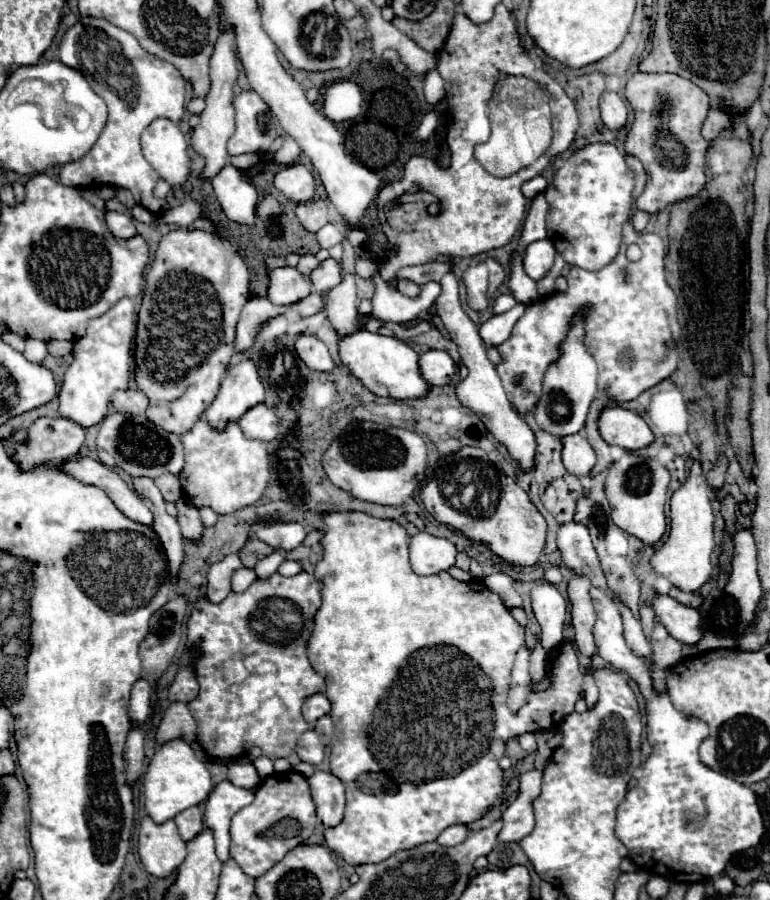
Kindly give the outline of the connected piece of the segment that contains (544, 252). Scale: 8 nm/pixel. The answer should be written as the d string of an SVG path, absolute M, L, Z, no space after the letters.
M546 238L528 244L528 248L524 250L524 272L532 280L540 280L550 270L554 256L556 256L554 244Z

